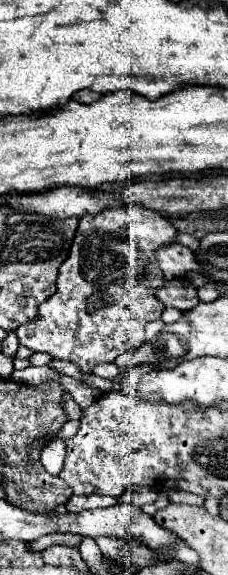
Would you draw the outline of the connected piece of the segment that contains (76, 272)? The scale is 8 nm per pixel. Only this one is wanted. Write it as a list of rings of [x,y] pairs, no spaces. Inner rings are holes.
[[[144,206],[106,208],[96,216],[82,216],[70,254],[58,268],[56,292],[40,304],[36,320],[16,328],[20,344],[36,352],[46,352],[52,358],[68,360],[84,374],[92,374],[94,366],[114,362],[120,354],[138,348],[140,340],[144,340],[144,324],[160,318],[164,310],[164,304],[160,304],[154,296],[154,288],[164,284],[164,276],[152,252],[162,244],[174,242],[174,232],[174,226],[166,218]]]

